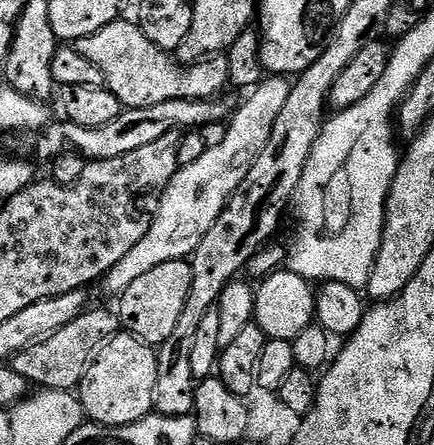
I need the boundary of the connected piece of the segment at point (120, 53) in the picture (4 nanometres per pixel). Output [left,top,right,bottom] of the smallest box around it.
[73,21,231,109]

